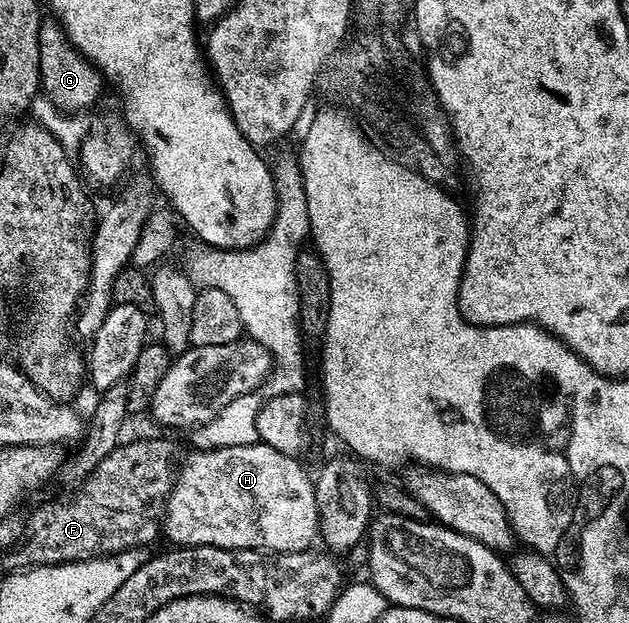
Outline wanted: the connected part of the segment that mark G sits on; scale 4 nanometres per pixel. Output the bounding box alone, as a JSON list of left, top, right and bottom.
[38,20,106,116]

